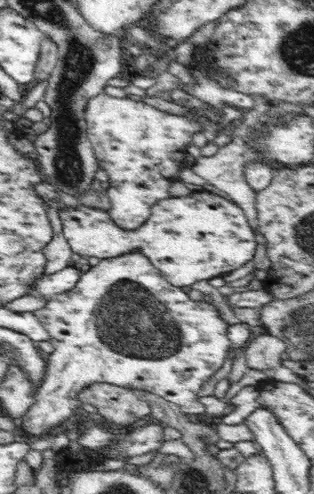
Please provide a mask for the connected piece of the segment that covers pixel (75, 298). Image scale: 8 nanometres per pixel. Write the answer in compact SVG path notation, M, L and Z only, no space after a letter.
M133 252L119 255L115 258L101 259L96 266L92 266L86 273L81 273L80 280L76 283L73 289L68 292L60 293L48 299L46 306L39 311L33 312L40 324L48 331L50 342L54 345L54 352L47 355L47 372L44 377L44 382L34 390L33 403L30 410L22 417L22 426L18 432L23 432L26 436L36 435L45 436L50 432L58 431L64 421L68 420L72 415L76 415L76 409L80 408L82 402L78 400L78 395L82 389L86 389L92 383L109 383L124 388L136 390L144 390L154 393L157 396L168 400L172 405L178 406L180 411L186 415L204 414L205 408L202 403L199 403L199 397L196 393L202 389L202 384L206 383L209 377L212 377L218 369L222 367L224 359L227 357L227 352L232 343L226 337L228 333L228 324L222 320L219 312L214 307L213 303L206 301L192 301L181 288L176 288L162 277L162 273L158 273L158 269L150 263L150 260L144 259L142 252Z

